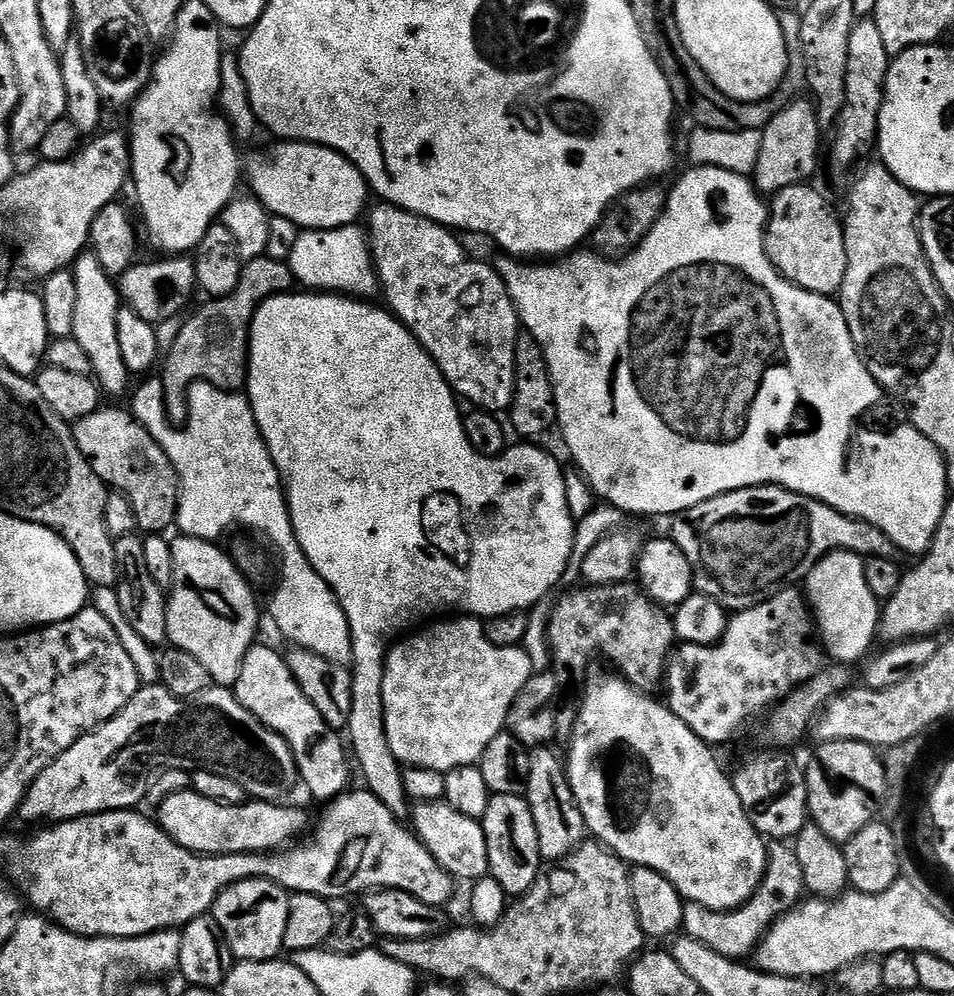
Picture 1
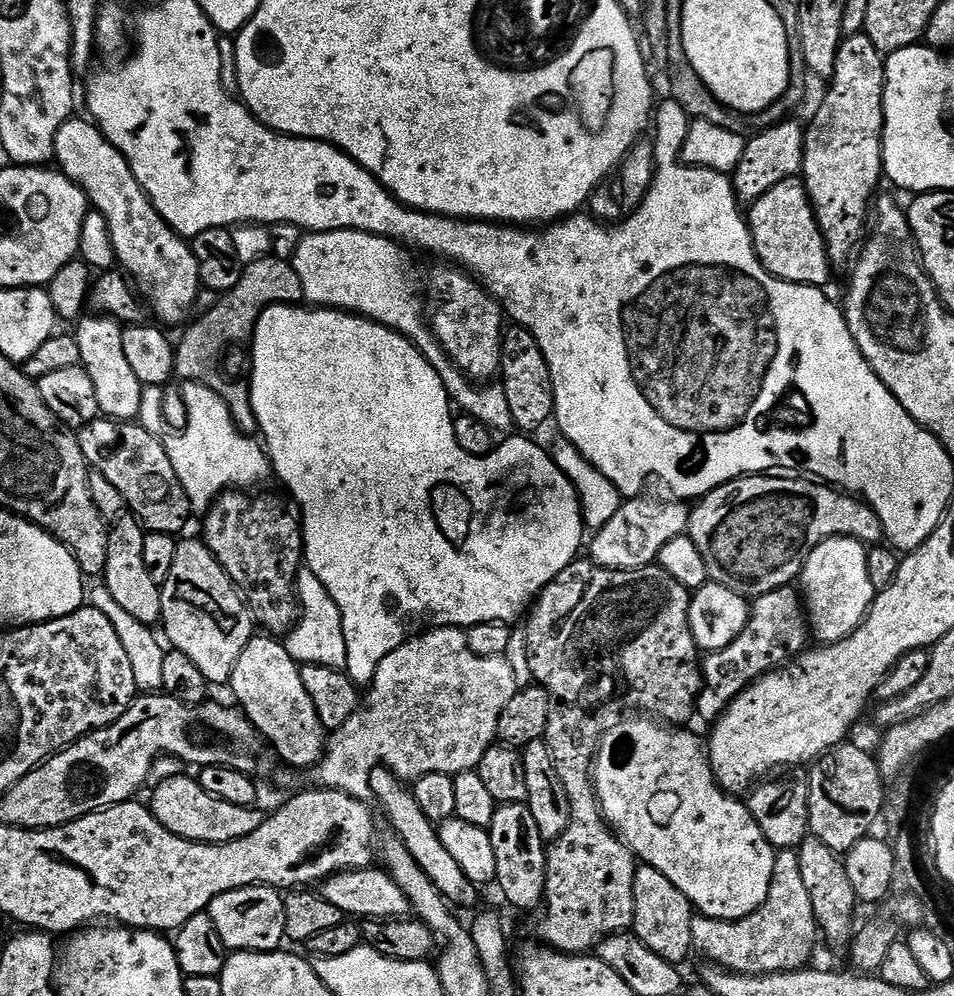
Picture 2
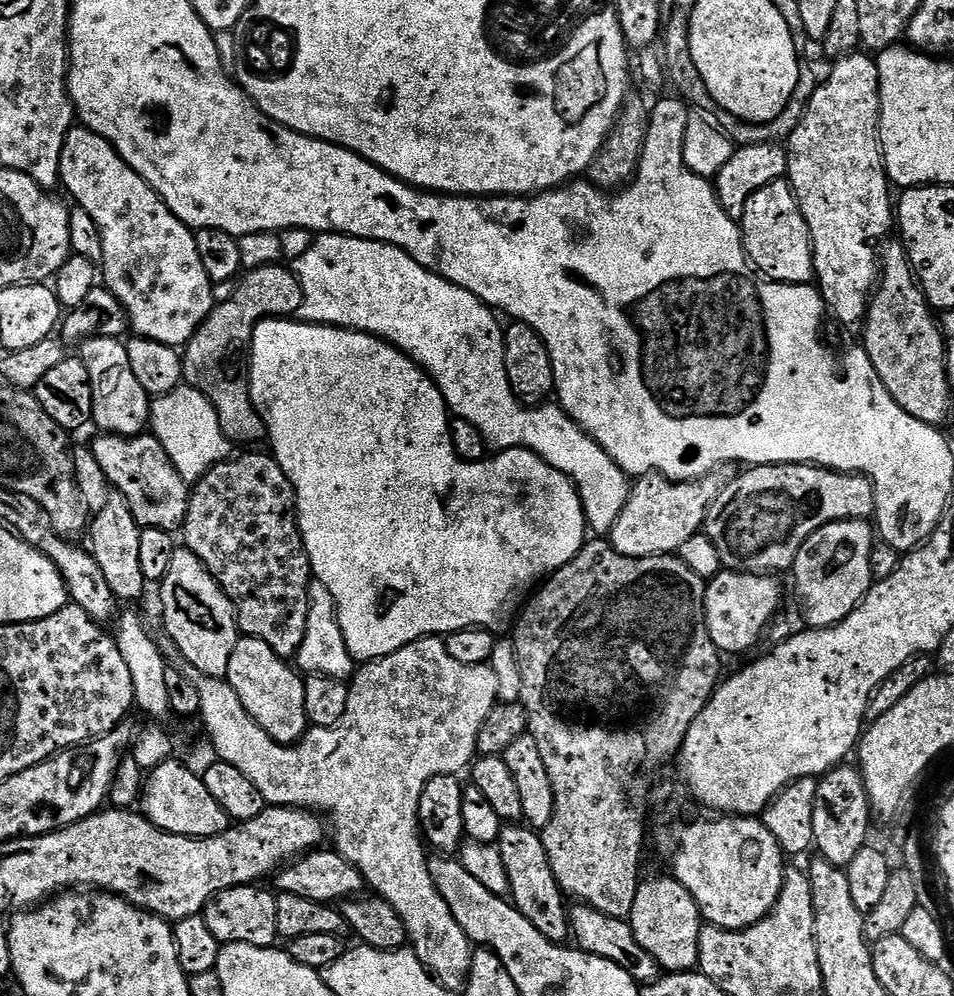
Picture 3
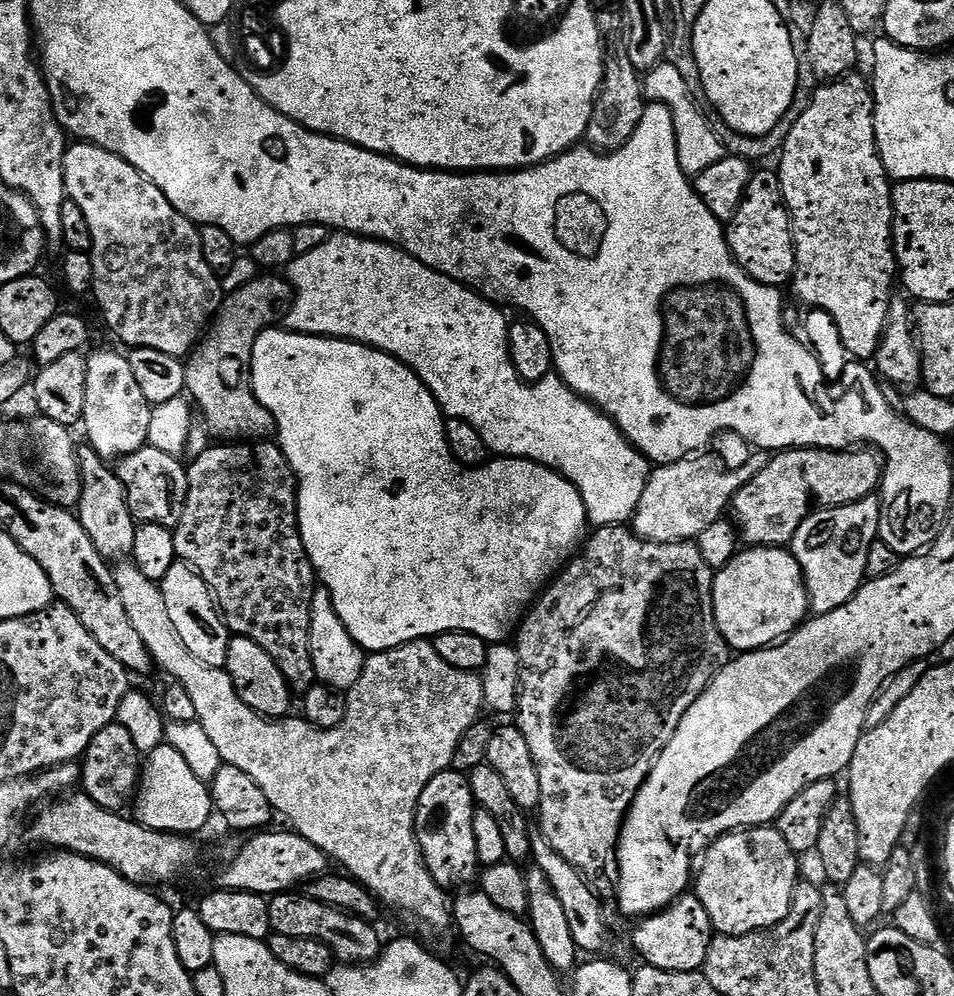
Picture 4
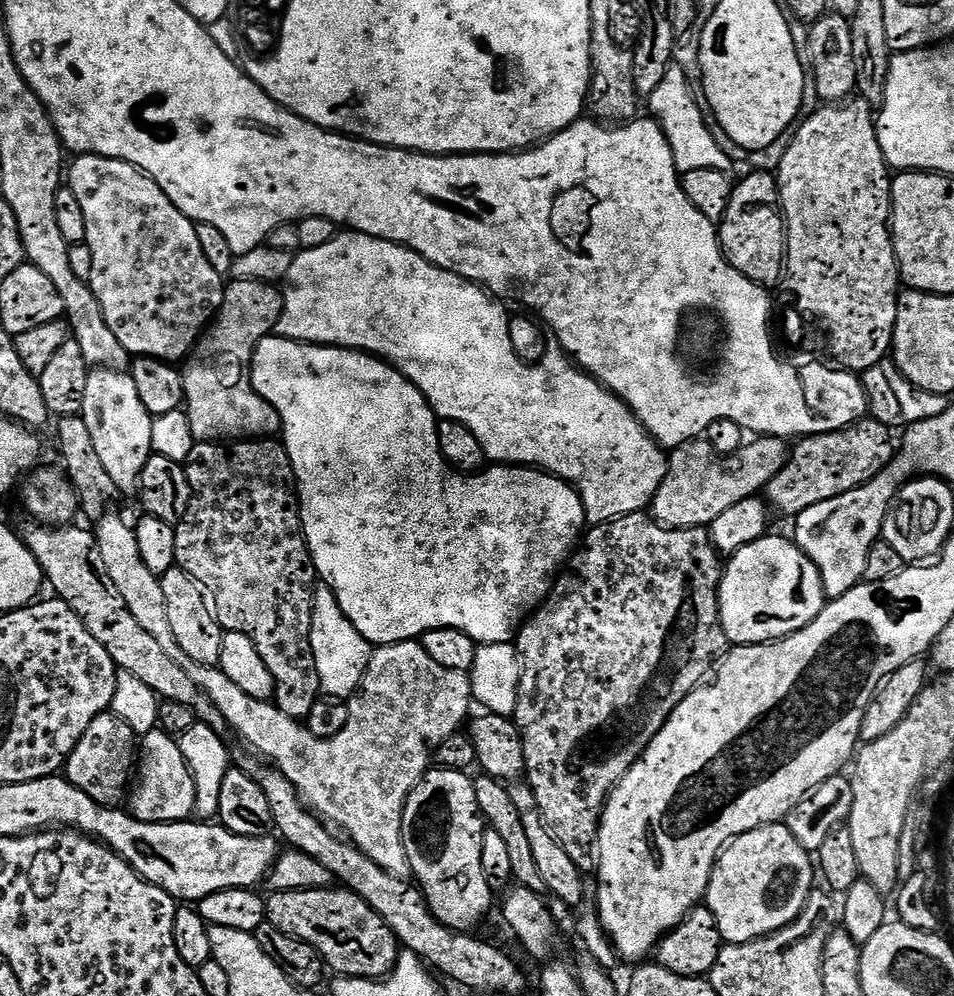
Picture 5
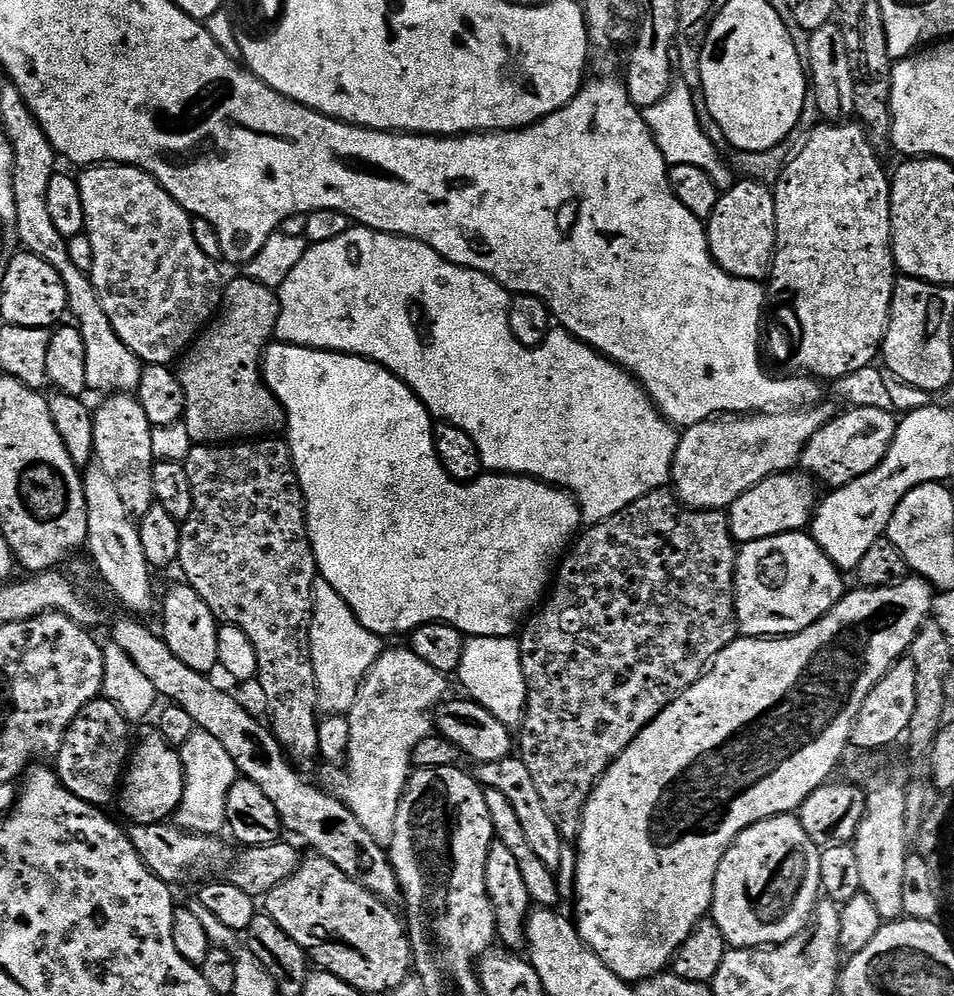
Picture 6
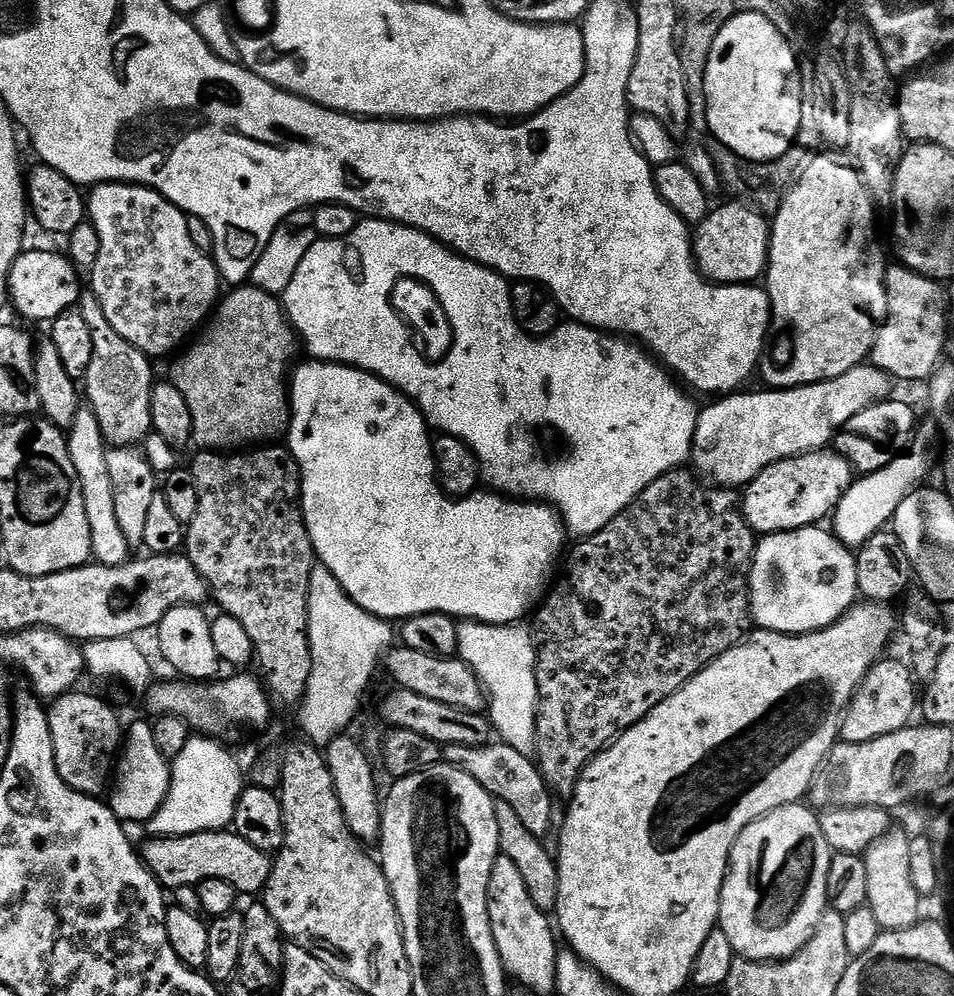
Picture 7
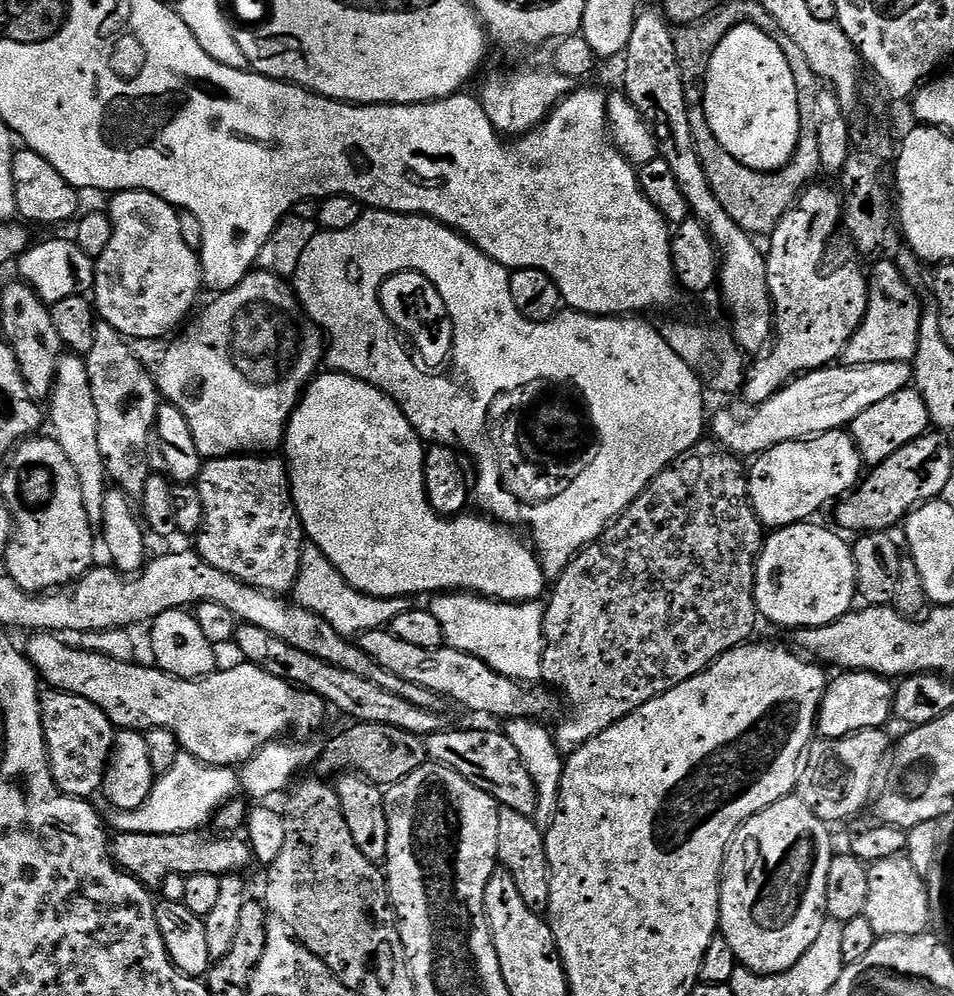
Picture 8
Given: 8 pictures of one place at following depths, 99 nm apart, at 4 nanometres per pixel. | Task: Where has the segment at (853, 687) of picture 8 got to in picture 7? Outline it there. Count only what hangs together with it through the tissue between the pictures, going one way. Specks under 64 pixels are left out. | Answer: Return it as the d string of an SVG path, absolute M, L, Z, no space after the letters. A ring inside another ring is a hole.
M889 658L881 659L868 671L859 690L852 695L848 711L844 713L844 723L840 725L840 740L845 744L853 744L854 742L870 742L874 738L882 738L882 734L894 734L898 730L909 727L913 723L912 715L915 717L917 712L918 684L909 667Z

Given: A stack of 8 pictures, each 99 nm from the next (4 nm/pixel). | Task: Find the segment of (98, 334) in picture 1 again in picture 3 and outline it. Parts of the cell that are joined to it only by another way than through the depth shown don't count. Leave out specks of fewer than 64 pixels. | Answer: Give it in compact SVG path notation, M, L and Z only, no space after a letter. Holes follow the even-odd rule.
M95 336L79 345L78 355L90 370L90 390L94 394L92 424L100 427L101 433L110 436L138 436L149 427L152 414L152 400L142 390L142 382L130 367L128 345L123 339L111 336Z

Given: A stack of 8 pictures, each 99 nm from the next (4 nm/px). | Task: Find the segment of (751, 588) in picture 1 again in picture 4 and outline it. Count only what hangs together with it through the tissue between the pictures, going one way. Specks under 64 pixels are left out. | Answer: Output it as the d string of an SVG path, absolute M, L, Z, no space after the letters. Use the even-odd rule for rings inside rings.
M868 446L855 450L834 448L789 448L787 452L775 453L768 464L746 486L738 490L730 505L730 516L734 521L738 536L745 545L758 548L783 548L791 545L798 526L821 508L837 508L858 502L873 495L884 479L884 458L879 451Z

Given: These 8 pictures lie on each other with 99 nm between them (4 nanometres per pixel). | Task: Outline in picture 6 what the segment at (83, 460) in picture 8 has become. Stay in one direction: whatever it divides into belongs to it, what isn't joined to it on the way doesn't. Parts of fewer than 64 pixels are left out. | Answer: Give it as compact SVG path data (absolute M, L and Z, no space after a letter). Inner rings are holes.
M92 462L83 469L82 479L86 494L86 510L88 511L88 543L86 552L92 555L100 576L112 587L112 592L130 608L131 613L148 612L152 608L153 569L146 562L146 554L142 554L142 538L139 527L130 521L130 513L122 503L122 497L114 482L110 482L106 470Z

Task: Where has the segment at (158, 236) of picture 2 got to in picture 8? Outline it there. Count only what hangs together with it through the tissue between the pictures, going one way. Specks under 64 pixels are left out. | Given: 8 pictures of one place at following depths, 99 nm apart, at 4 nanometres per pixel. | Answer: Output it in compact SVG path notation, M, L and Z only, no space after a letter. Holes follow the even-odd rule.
M117 192L111 197L112 200L106 205L108 217L112 219L112 233L110 234L110 246L106 246L106 254L102 254L96 260L96 286L94 289L94 307L99 319L120 333L129 341L136 340L160 340L163 336L171 337L193 315L192 307L200 296L200 288L205 287L204 271L200 265L200 257L197 249L186 246L182 238L182 226L180 225L180 212L167 204L162 198L158 198L152 192Z

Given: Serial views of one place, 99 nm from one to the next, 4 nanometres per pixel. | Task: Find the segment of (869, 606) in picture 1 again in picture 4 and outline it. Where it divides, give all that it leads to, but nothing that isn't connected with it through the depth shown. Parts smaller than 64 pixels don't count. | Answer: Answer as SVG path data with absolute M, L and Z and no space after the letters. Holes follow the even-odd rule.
M875 495L837 508L821 508L798 526L790 551L804 575L808 607L815 615L825 616L838 606L846 606L866 580L866 554L880 535L880 506Z

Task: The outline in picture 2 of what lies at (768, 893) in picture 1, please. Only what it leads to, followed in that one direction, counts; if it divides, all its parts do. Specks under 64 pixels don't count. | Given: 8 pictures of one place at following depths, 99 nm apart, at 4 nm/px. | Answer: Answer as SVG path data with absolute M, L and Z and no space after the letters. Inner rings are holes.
M777 851L774 862L774 878L770 882L770 894L766 894L766 902L741 920L715 920L709 916L693 915L690 922L692 946L697 953L705 956L705 961L718 964L721 968L729 968L732 972L741 972L747 976L765 976L771 972L796 972L809 963L812 951L816 948L818 929L814 918L814 902L810 902L810 894L806 890L802 878L802 870L798 866L798 851Z

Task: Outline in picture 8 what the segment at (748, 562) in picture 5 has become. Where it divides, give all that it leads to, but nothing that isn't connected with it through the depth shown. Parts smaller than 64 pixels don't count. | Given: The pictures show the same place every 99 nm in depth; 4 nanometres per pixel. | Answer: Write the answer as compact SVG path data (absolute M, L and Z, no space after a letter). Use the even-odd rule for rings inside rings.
M817 522L791 524L777 528L764 541L764 549L756 560L756 610L772 624L780 628L821 628L834 623L853 611L852 599L857 599L856 567L852 557L852 544Z

